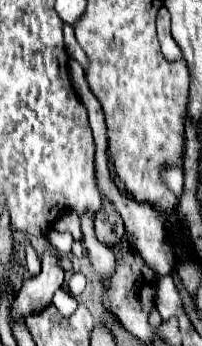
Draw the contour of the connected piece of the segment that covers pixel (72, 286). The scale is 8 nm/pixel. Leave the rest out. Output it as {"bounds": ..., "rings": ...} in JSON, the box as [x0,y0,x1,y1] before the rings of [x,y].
{"bounds":[67,273,85,295],"rings":[[[73,273],[71,279],[67,282],[69,293],[71,295],[79,295],[85,289],[85,277],[81,273]]]}

